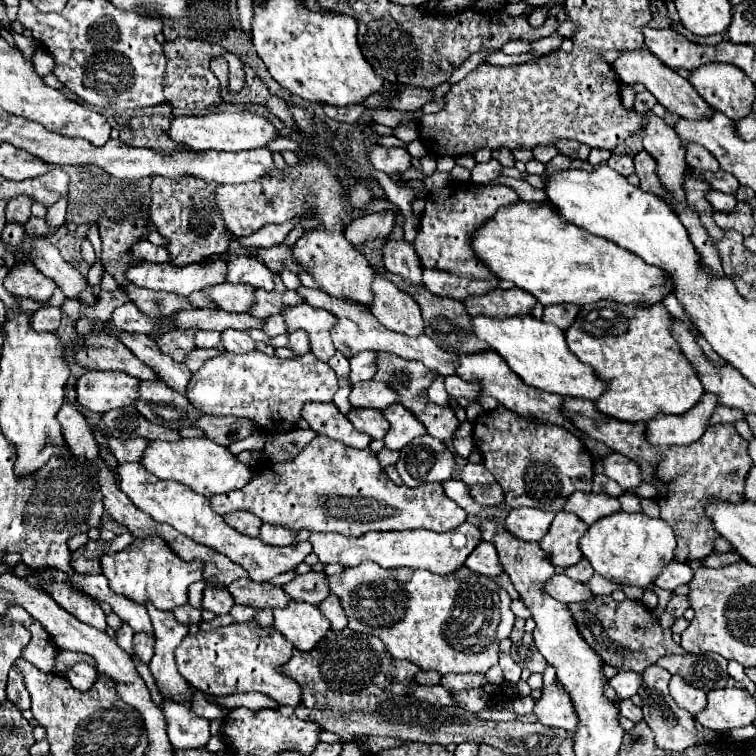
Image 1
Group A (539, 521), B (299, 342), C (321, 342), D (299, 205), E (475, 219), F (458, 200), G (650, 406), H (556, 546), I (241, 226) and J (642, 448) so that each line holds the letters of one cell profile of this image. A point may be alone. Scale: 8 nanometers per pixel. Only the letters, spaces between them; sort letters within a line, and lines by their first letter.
A
B
C
D I
E F
G
H
J

